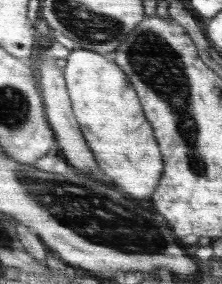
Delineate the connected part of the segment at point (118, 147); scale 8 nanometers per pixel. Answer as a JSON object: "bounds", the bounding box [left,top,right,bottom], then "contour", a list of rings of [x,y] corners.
{"bounds":[63,49,163,199],"contour":[[[77,49],[70,51],[63,76],[73,113],[99,169],[129,195],[137,199],[151,197],[163,173],[163,158],[151,124],[145,119],[135,89],[125,73],[104,55]]]}

